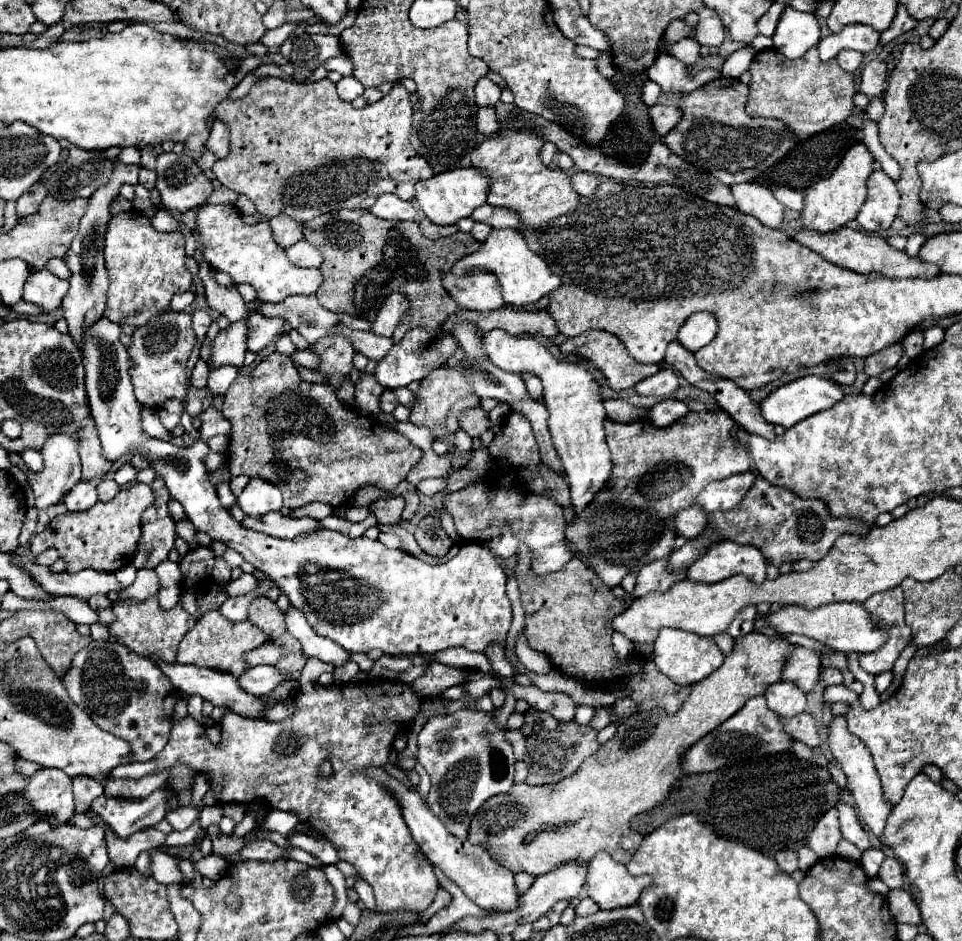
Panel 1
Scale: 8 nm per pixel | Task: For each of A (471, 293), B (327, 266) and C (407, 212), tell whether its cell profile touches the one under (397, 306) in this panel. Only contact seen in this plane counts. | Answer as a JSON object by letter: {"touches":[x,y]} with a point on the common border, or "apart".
{"A":"apart","B":{"touches":[384,301]},"C":"apart"}

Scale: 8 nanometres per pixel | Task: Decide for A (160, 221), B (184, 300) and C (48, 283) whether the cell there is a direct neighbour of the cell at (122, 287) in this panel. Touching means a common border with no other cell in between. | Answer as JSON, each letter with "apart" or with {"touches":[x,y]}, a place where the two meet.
{"A":{"touches":[161,230]},"B":{"touches":[175,295]},"C":"apart"}

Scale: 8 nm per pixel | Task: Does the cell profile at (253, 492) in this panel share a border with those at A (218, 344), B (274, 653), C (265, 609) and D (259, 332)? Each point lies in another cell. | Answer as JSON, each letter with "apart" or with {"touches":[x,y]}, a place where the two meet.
{"A":"apart","B":"apart","C":"apart","D":"apart"}

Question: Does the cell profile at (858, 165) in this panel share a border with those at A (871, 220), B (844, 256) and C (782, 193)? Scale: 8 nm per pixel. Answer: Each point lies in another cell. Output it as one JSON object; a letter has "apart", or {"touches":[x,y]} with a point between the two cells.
{"A":{"touches":[866,193]},"B":{"touches":[821,231]},"C":{"touches":[803,201]}}

